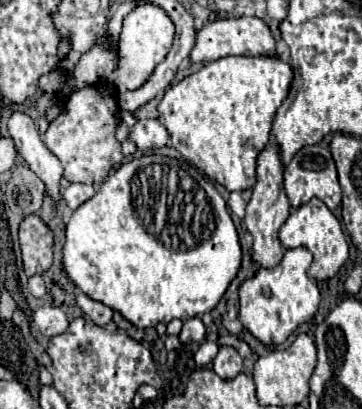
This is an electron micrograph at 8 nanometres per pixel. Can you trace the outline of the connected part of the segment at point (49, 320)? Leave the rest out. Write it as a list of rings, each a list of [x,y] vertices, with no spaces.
[[[42,306],[34,312],[32,316],[34,324],[38,326],[38,330],[44,334],[44,336],[56,336],[56,334],[62,334],[66,328],[68,328],[68,318],[66,314],[58,308],[58,306]]]

